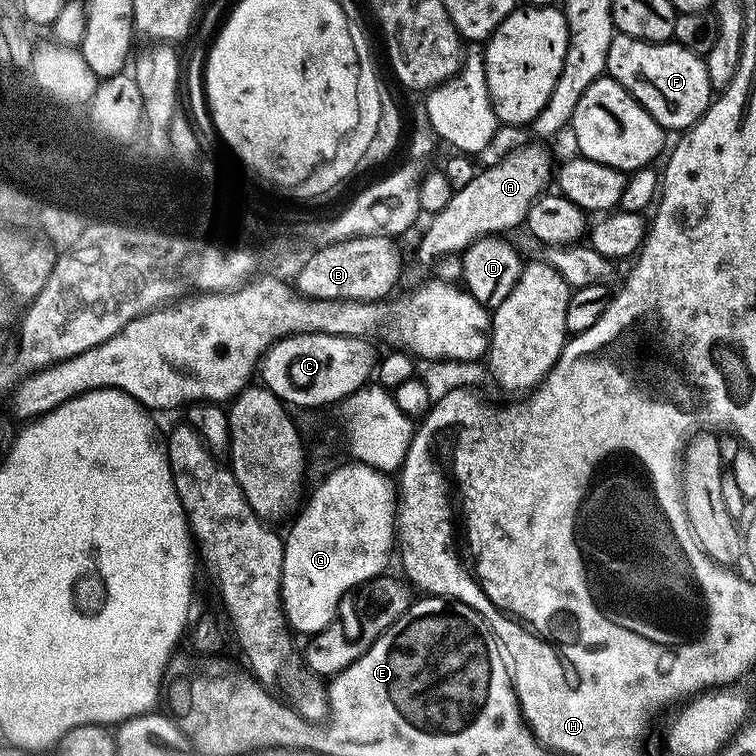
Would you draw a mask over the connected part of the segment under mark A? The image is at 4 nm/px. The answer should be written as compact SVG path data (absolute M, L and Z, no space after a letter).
M533 145L502 157L489 168L481 167L467 186L453 191L450 202L429 219L432 221L416 248L416 256L422 263L428 264L455 252L456 255L463 253L475 240L504 234L502 232L508 232L519 224L521 227L527 221L530 206L539 196L545 195L547 188L544 187L554 180L554 164L552 168L552 160L544 149L547 147Z

